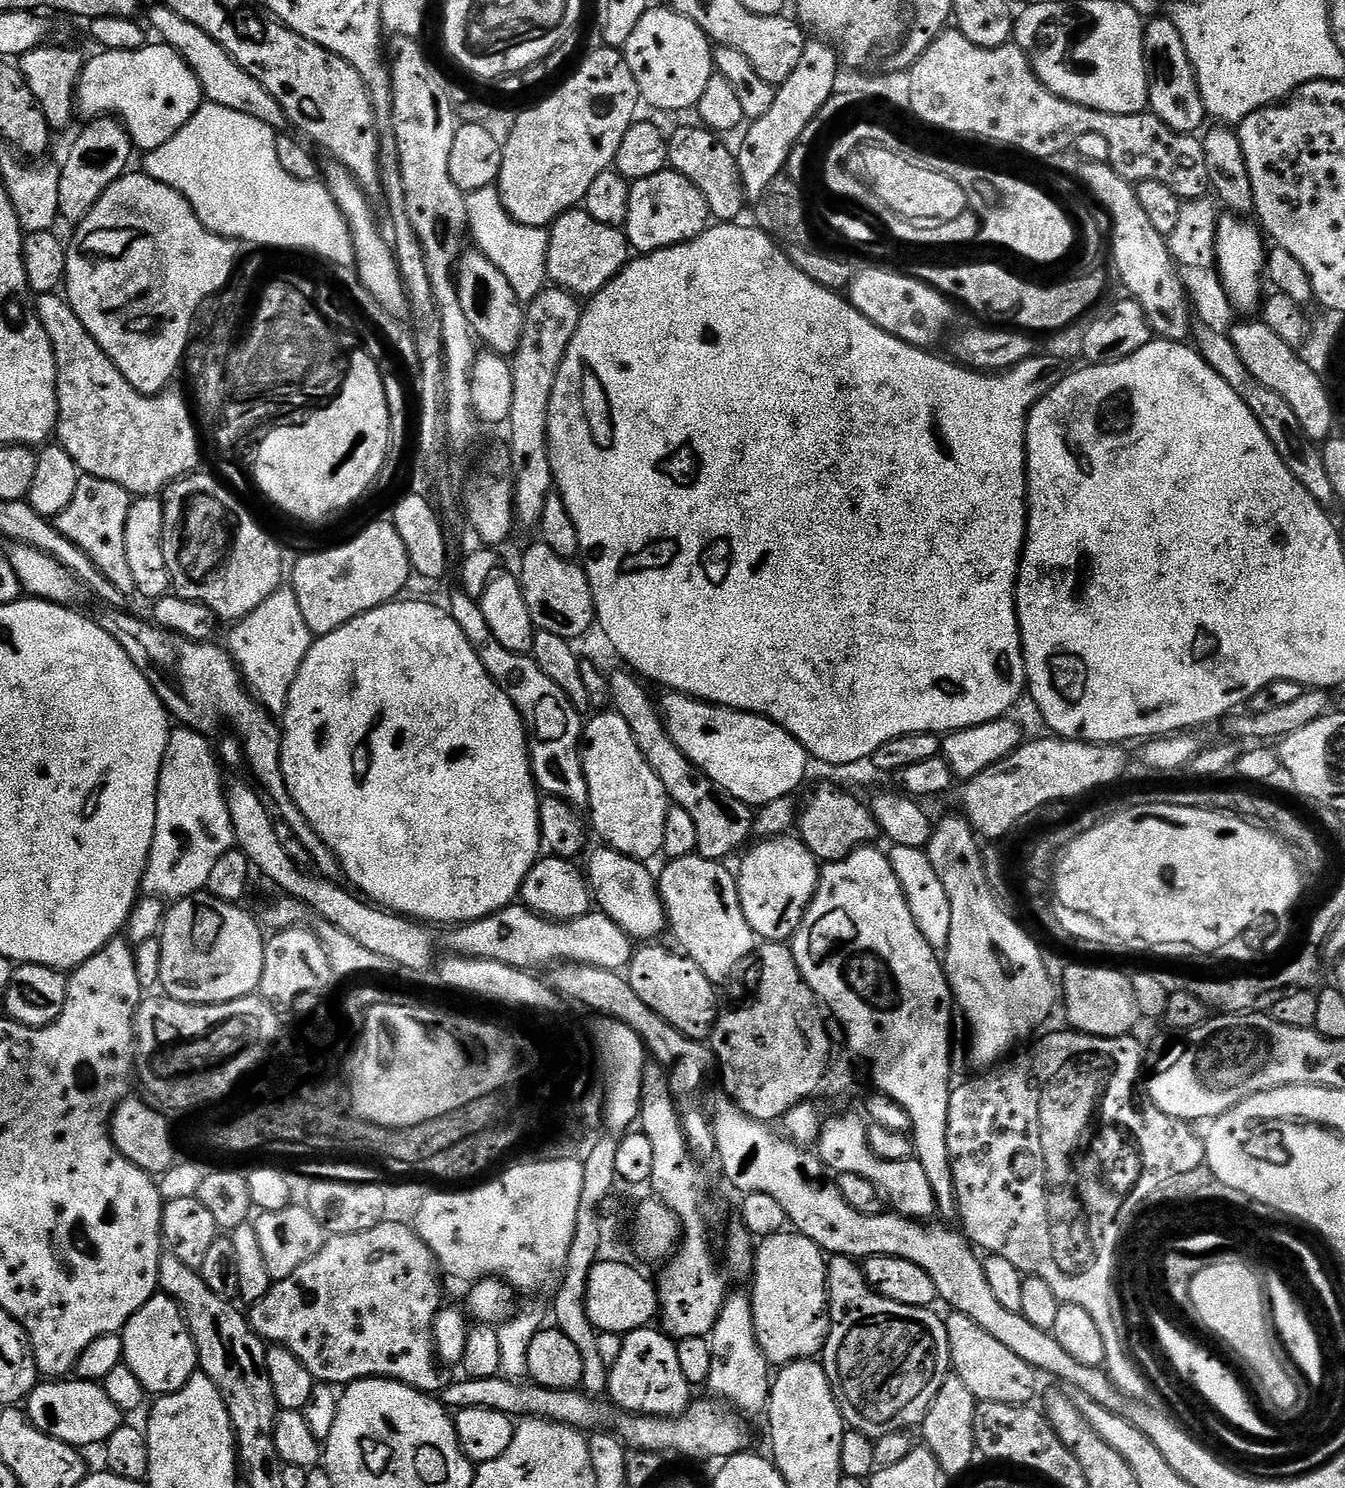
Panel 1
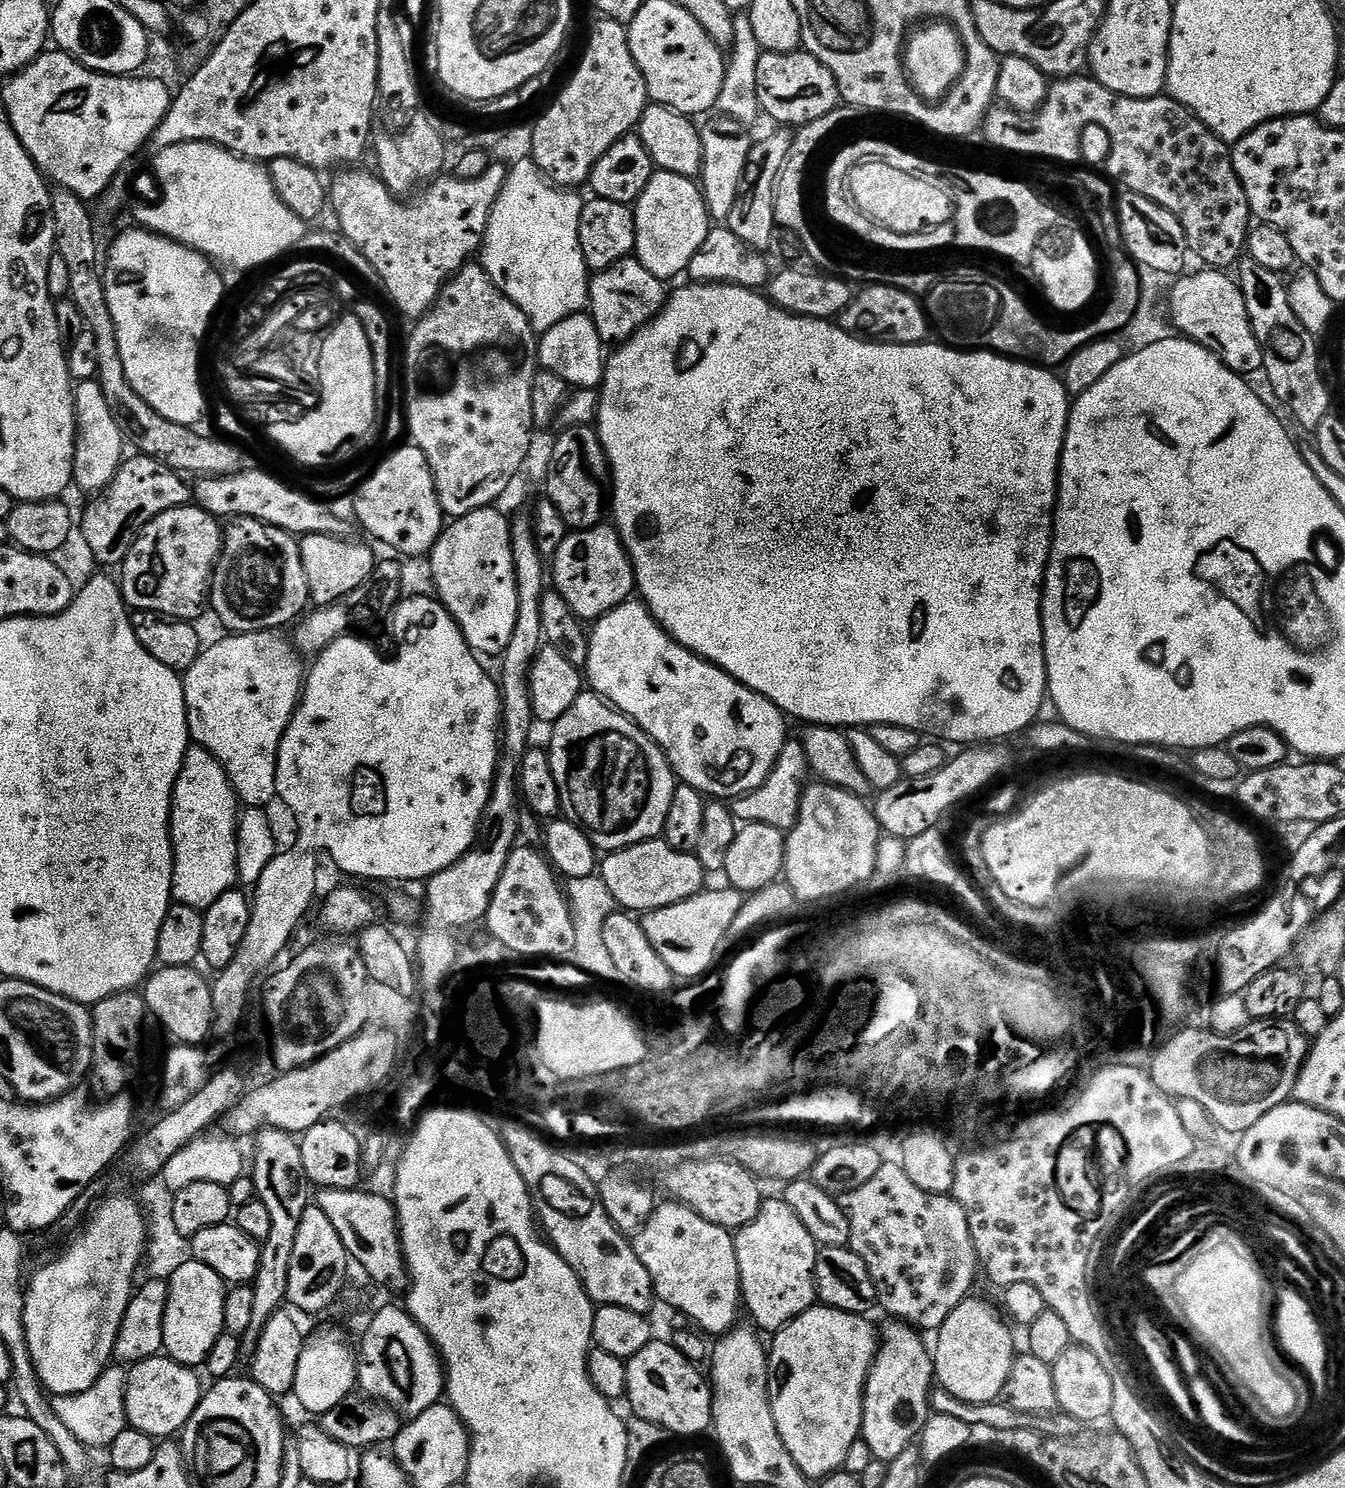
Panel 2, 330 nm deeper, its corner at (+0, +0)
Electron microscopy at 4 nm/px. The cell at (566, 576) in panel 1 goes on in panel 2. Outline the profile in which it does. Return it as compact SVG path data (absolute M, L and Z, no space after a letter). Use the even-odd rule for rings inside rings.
M611 523L599 524L596 528L582 528L567 533L550 560L550 580L554 591L562 594L570 610L581 621L595 622L612 608L633 599L636 592L636 575L632 559Z

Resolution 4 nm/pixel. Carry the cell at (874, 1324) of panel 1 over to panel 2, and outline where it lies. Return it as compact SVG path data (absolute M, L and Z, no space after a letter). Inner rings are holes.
M888 1322L885 1328L878 1336L878 1347L876 1356L872 1359L872 1368L868 1372L868 1381L864 1383L864 1417L862 1418L862 1438L866 1442L866 1446L870 1446L873 1460L883 1460L891 1462L894 1458L898 1458L898 1454L902 1454L902 1450L913 1447L914 1441L919 1437L920 1432L924 1429L924 1423L928 1421L930 1415L930 1393L934 1387L934 1356L928 1348L924 1345L924 1340L919 1331L913 1328L912 1325L903 1322Z

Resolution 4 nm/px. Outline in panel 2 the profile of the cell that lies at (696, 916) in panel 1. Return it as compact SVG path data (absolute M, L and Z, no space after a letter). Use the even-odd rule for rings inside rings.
M662 838L607 853L599 861L598 875L609 887L617 905L633 914L653 912L689 900L701 892L706 879L702 862L695 854L674 850Z

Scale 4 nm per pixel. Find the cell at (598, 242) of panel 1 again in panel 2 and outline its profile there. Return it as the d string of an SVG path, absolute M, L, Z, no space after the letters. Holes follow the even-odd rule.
M635 258L614 262L606 270L595 273L588 286L588 308L598 334L606 346L619 346L629 340L643 324L648 324L664 309L665 281L660 280Z

